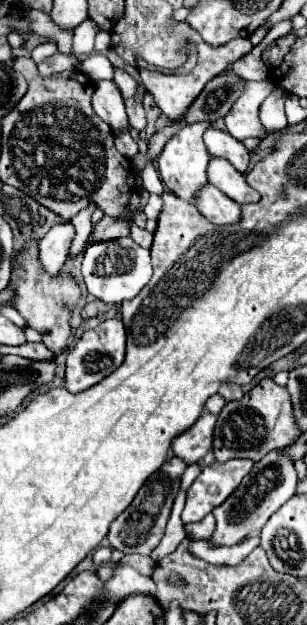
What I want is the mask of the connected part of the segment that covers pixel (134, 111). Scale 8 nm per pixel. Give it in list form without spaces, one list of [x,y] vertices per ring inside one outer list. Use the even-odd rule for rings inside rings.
[[[139,84],[137,86],[137,94],[130,99],[125,100],[126,113],[131,123],[131,127],[136,130],[144,130],[147,124],[145,112],[143,109],[143,97],[145,96],[145,88]]]

